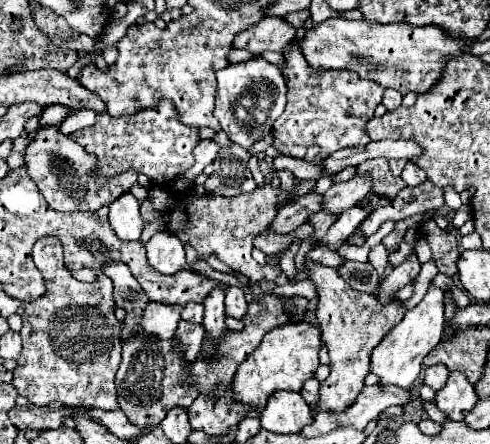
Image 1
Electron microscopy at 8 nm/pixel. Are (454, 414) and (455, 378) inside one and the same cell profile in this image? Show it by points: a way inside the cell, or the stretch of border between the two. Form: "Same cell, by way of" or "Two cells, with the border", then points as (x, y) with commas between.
Same cell, by way of (455, 413)

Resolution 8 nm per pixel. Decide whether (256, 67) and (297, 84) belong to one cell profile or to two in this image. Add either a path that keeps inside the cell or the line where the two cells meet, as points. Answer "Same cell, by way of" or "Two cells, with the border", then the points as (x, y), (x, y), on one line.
Two cells, with the border (271, 132), (273, 122), (278, 117), (280, 117), (280, 115), (282, 115), (287, 105), (286, 78), (285, 76), (283, 76), (281, 69)

